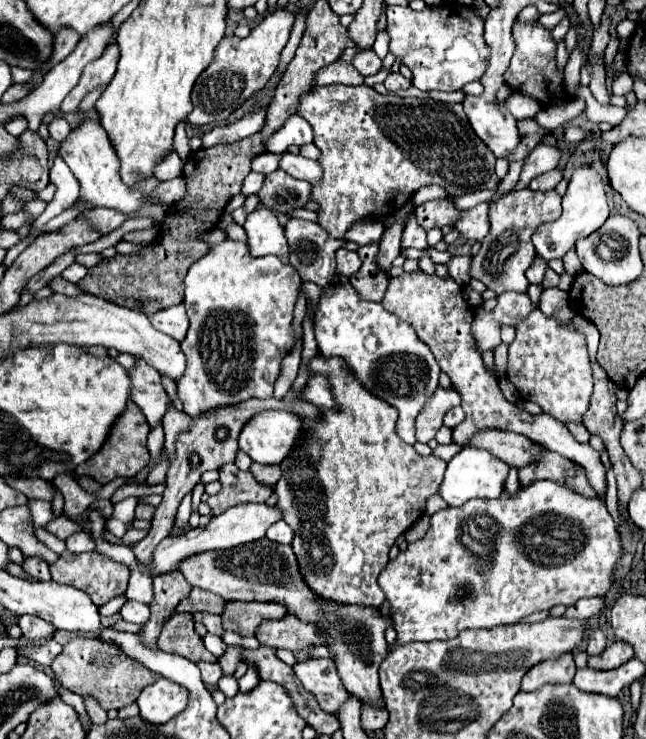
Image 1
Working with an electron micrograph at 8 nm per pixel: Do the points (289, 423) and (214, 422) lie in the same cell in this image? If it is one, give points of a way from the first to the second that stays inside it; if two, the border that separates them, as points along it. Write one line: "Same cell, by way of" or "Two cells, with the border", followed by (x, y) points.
Two cells, with the border (239, 450), (238, 441), (241, 430), (247, 426), (248, 421), (253, 420), (256, 415), (264, 411), (282, 410), (295, 413), (304, 419)

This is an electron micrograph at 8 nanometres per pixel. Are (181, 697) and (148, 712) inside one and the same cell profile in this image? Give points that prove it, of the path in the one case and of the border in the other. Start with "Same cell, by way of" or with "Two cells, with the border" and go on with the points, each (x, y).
Same cell, by way of (167, 703), (149, 713)

